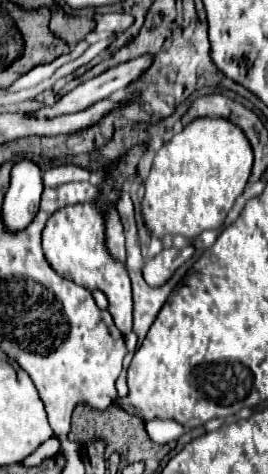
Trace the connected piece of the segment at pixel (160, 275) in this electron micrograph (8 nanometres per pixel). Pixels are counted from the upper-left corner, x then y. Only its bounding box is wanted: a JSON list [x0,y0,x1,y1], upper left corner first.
[143,247,193,287]

